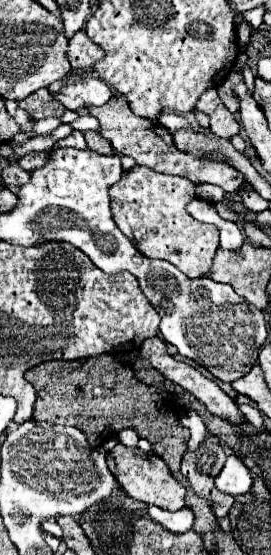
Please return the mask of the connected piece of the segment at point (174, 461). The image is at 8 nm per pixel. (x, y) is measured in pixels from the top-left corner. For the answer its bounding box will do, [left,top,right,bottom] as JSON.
[24,354,214,534]

